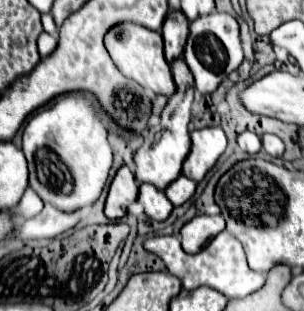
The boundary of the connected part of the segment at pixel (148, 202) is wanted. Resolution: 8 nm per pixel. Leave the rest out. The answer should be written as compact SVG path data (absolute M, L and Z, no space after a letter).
M142 183L140 185L140 193L138 193L138 201L144 205L144 211L150 219L156 221L164 221L168 219L168 215L172 213L174 205L166 199L164 191L160 191L158 187L150 185L150 183Z

